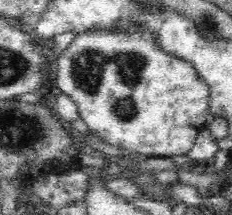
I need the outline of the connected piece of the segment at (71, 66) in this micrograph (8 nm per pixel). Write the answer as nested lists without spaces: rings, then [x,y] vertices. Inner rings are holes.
[[[115,25],[115,27],[109,28],[109,30],[103,30],[102,28],[101,30],[90,30],[79,33],[67,47],[61,51],[55,63],[52,64],[54,68],[53,81],[56,86],[55,91],[71,97],[77,104],[81,119],[85,121],[89,129],[92,129],[94,133],[102,137],[108,144],[123,147],[123,149],[129,149],[129,151],[135,151],[135,153],[144,153],[147,156],[171,156],[178,161],[185,159],[195,143],[196,135],[203,127],[207,127],[206,117],[210,111],[211,101],[211,90],[208,83],[196,72],[195,67],[189,64],[186,59],[181,59],[165,51],[164,47],[161,47],[159,36],[153,34],[151,30],[147,30],[146,27],[139,25],[139,27],[125,29],[124,25]]]

